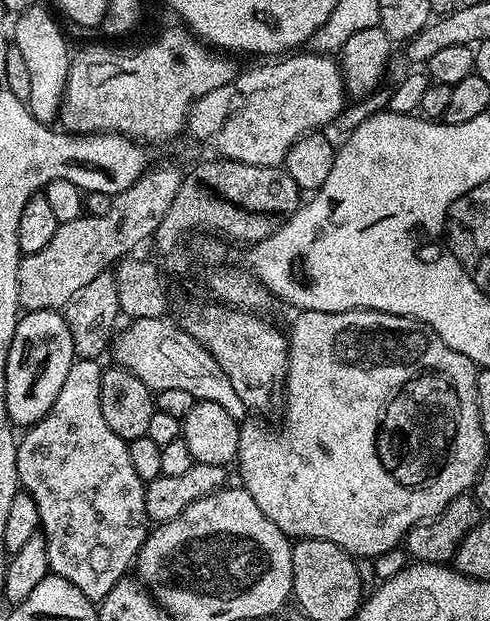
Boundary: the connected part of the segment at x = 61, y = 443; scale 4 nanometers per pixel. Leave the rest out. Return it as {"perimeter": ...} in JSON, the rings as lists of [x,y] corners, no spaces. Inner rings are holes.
{"perimeter":[[[97,359],[74,360],[71,371],[67,371],[67,380],[63,382],[63,387],[55,398],[55,403],[51,403],[51,411],[47,411],[47,415],[43,415],[43,419],[39,419],[35,424],[28,426],[24,430],[25,438],[22,436],[17,442],[17,480],[20,488],[29,493],[31,499],[35,501],[35,507],[41,521],[39,529],[45,538],[49,573],[54,577],[67,579],[67,583],[75,583],[75,587],[79,587],[79,591],[83,591],[83,595],[87,595],[87,599],[94,603],[100,603],[107,595],[107,591],[111,591],[111,587],[115,587],[115,583],[126,576],[125,571],[128,567],[130,570],[130,567],[136,562],[141,545],[151,532],[151,522],[145,506],[146,482],[141,481],[139,475],[135,475],[135,466],[131,463],[127,442],[114,431],[111,431],[103,417],[103,408],[100,406],[101,375],[103,372],[101,363]]]}

